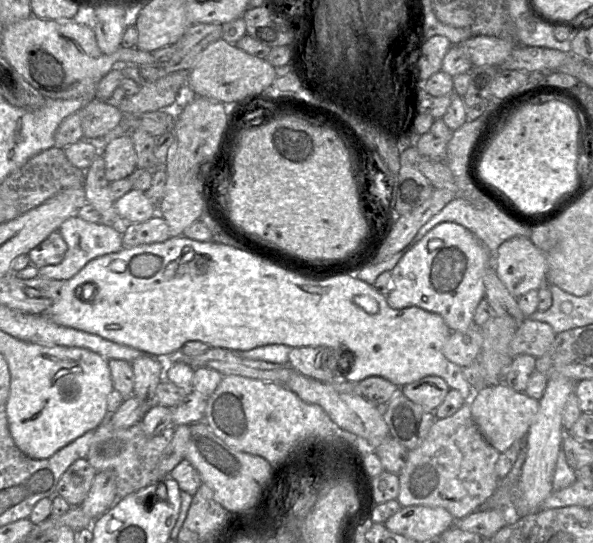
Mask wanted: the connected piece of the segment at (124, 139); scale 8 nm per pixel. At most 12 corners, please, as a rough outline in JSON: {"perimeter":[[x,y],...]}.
{"perimeter":[[129,134],[108,141],[102,155],[109,182],[137,168]]}

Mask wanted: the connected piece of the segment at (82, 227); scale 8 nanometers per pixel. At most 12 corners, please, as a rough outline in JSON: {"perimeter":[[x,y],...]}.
{"perimeter":[[79,216],[58,231],[67,244],[42,278],[67,281],[89,261],[118,252],[123,233]]}

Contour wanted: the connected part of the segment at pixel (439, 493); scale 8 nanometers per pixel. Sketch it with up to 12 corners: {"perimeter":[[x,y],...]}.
{"perimeter":[[469,402],[437,419],[398,474],[402,507],[460,520],[495,493],[500,453]]}

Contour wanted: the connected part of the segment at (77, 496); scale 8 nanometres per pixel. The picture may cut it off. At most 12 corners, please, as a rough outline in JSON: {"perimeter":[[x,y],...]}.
{"perimeter":[[78,459],[61,476],[56,493],[71,507],[86,498],[97,471]]}

